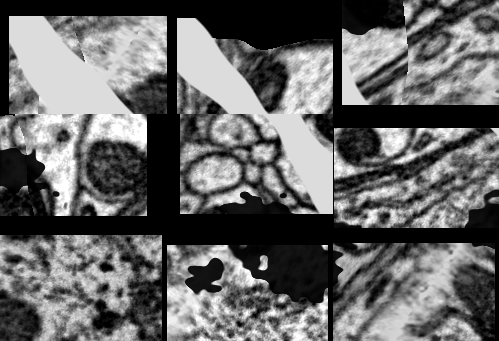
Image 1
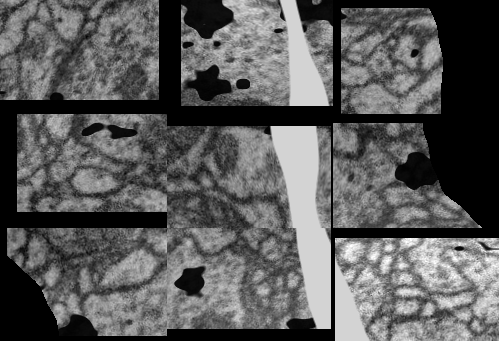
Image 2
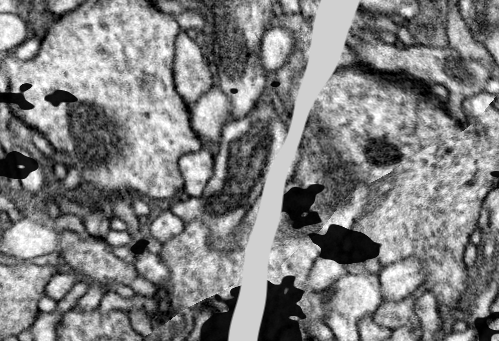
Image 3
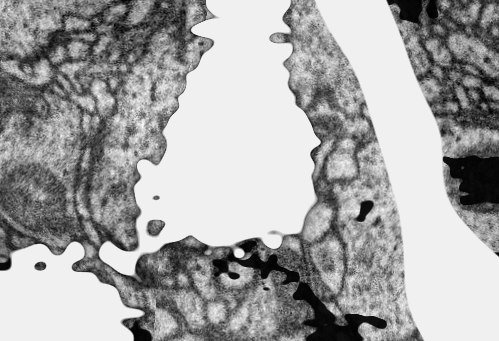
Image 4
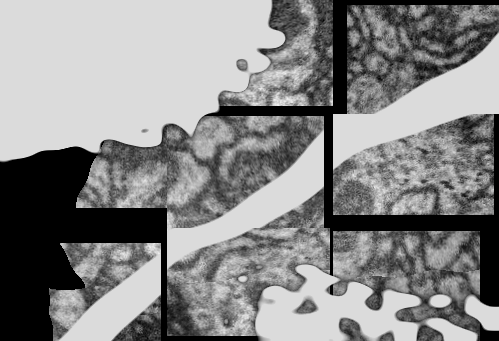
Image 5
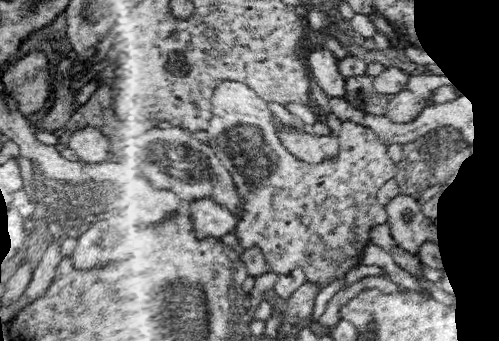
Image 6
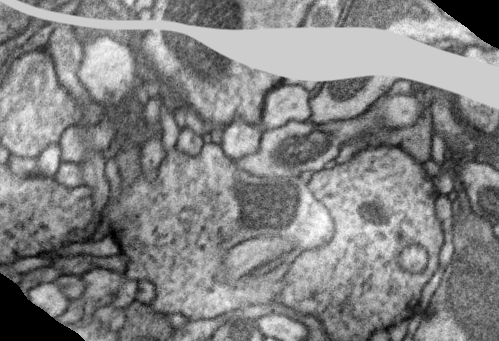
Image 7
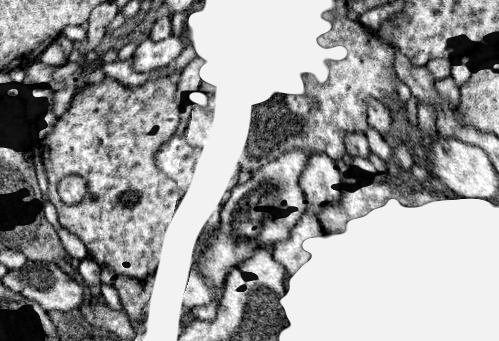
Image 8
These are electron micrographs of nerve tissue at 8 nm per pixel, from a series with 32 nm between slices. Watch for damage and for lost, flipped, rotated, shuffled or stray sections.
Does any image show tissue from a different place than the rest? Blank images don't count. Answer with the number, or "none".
1

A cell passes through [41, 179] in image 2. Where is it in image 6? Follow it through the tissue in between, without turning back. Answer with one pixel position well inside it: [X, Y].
[47, 138]

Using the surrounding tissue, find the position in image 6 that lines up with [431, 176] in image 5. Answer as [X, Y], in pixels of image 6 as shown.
[334, 179]

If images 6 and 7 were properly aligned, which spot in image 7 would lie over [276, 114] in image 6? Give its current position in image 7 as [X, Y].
[282, 254]

